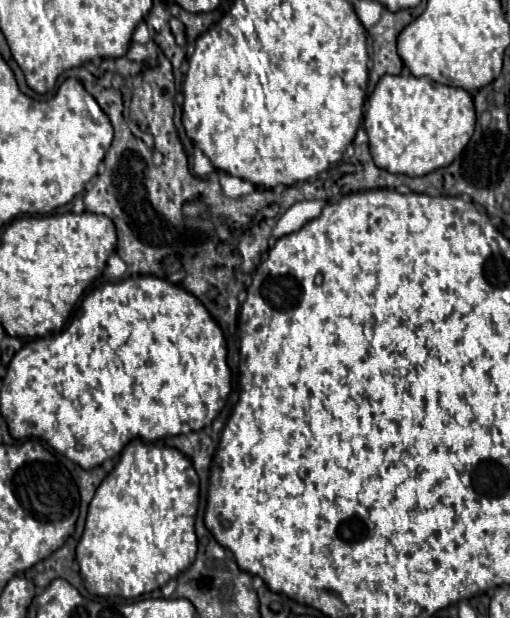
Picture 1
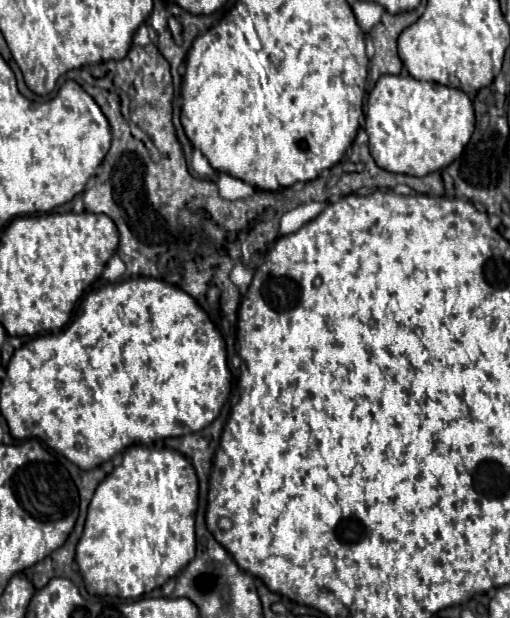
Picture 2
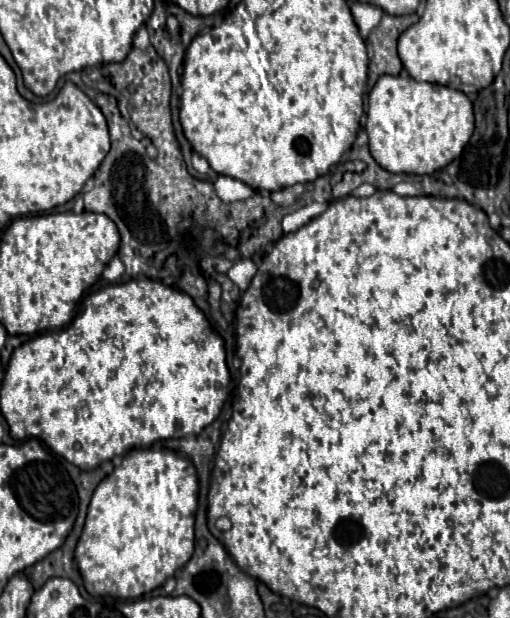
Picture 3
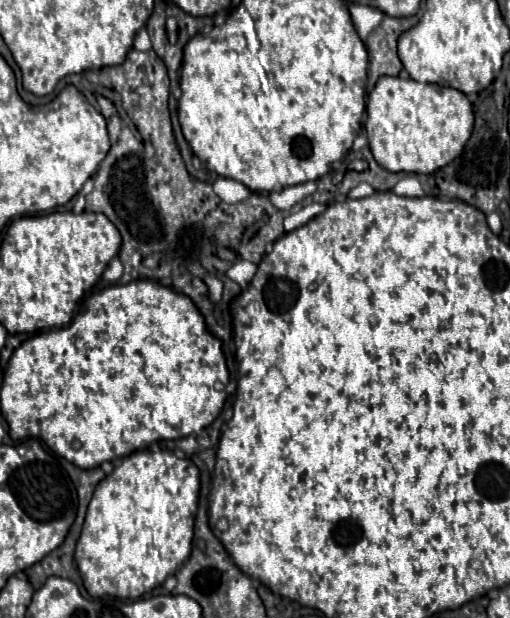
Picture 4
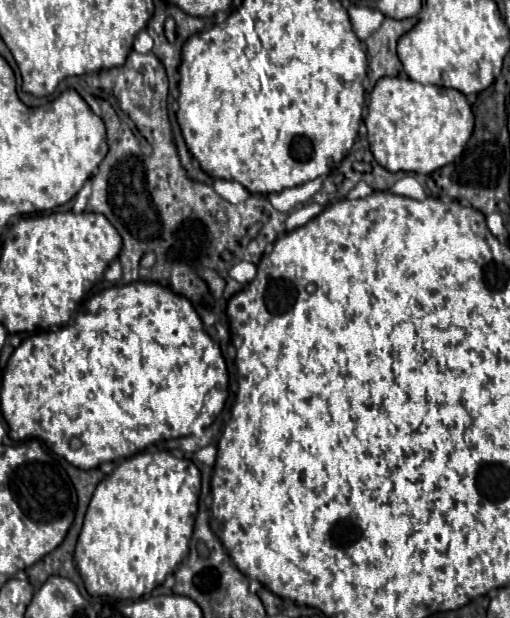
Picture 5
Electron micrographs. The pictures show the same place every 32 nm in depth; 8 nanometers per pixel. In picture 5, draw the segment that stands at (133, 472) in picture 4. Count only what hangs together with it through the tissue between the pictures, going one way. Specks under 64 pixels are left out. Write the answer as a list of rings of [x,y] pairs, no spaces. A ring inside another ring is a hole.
[[[145,450],[122,460],[114,472],[96,486],[75,547],[74,560],[88,594],[138,600],[160,586],[188,556],[194,518],[198,512],[198,494],[200,472],[192,460],[176,458],[166,450]]]

